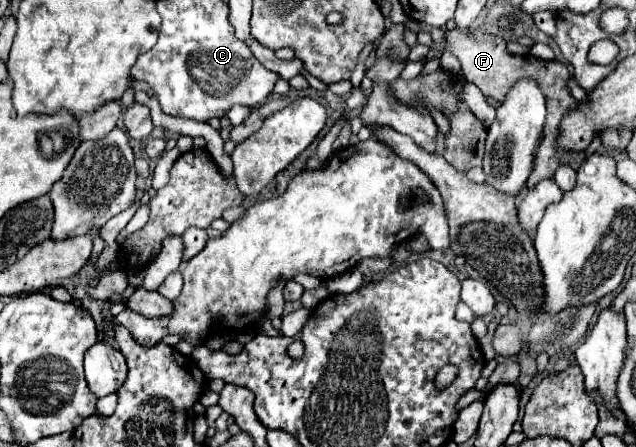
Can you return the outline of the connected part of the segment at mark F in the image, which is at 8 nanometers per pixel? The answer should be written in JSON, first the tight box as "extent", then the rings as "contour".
{"extent":[445,30,585,186],"contour":[[[447,30],[445,32],[447,36],[447,50],[451,50],[461,66],[463,66],[463,76],[473,82],[475,86],[481,88],[481,92],[485,96],[491,96],[495,98],[499,104],[505,100],[507,92],[513,88],[513,84],[521,78],[529,78],[529,80],[535,80],[541,88],[541,92],[545,94],[547,98],[547,126],[545,126],[545,136],[543,136],[543,142],[541,142],[541,148],[539,148],[539,158],[535,160],[535,168],[529,176],[529,182],[527,186],[535,186],[535,182],[543,180],[543,178],[549,178],[553,176],[555,168],[559,164],[569,164],[571,168],[579,168],[585,160],[585,152],[573,152],[573,150],[559,150],[557,148],[557,138],[559,138],[559,124],[561,120],[579,106],[579,102],[571,96],[571,90],[567,88],[567,82],[571,78],[567,66],[559,60],[541,60],[541,58],[535,58],[531,54],[525,54],[525,56],[513,56],[507,52],[507,42],[501,38],[501,36],[493,36],[493,34],[479,34],[479,36],[473,36],[473,34],[463,34],[463,32],[457,32],[455,30]]]}

